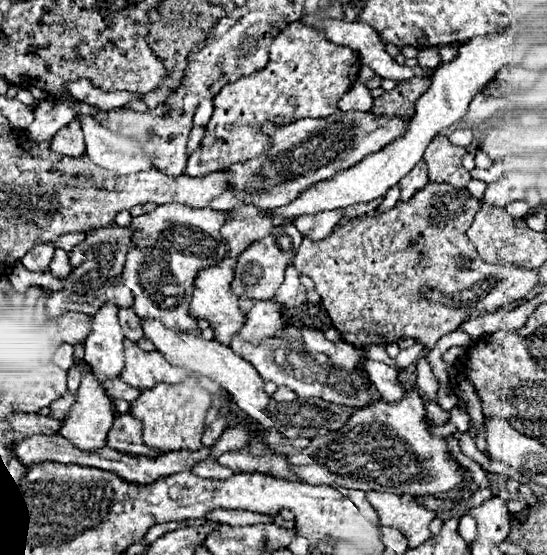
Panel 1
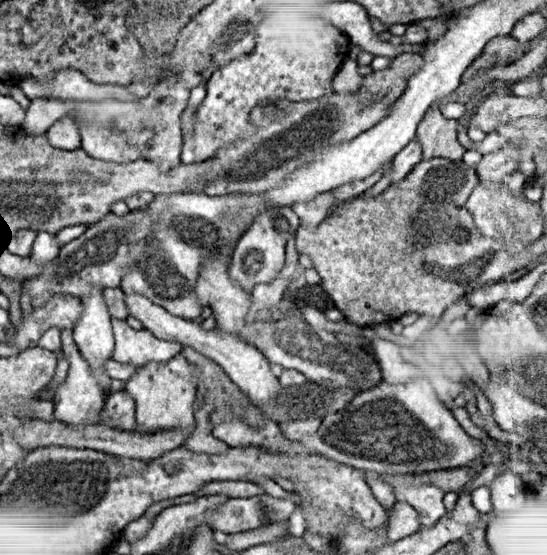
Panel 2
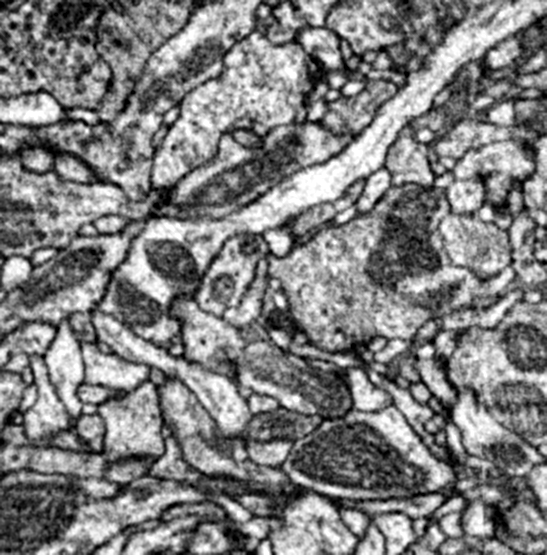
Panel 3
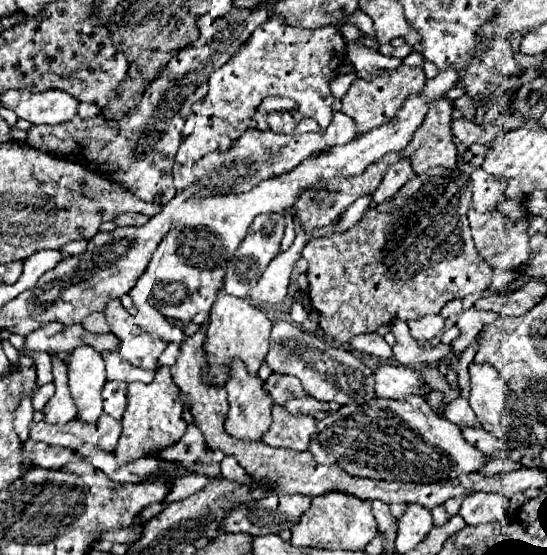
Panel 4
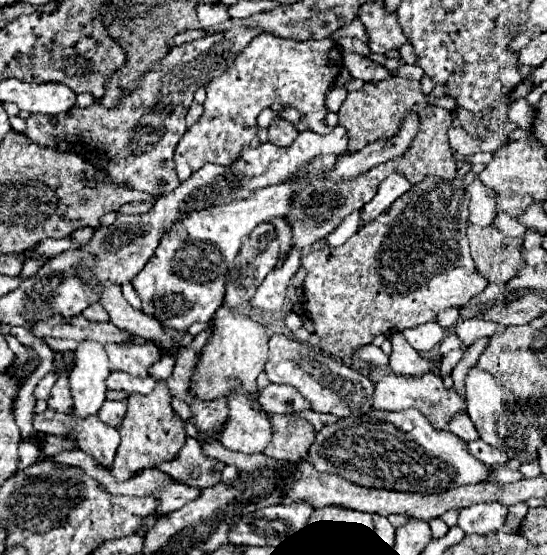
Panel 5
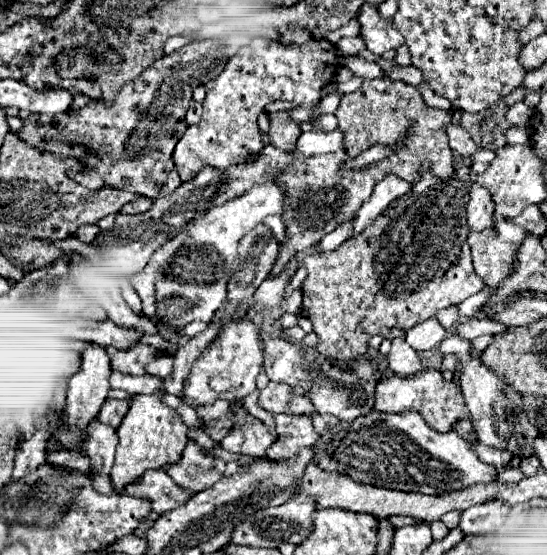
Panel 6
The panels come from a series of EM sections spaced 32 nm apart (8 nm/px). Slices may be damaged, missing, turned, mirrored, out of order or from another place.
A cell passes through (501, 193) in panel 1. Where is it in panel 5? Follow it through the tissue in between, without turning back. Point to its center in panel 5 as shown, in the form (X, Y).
(483, 209)

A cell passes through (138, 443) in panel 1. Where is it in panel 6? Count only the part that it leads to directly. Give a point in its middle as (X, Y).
(115, 410)

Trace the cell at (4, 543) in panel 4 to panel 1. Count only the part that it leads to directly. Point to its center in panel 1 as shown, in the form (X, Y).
(60, 526)

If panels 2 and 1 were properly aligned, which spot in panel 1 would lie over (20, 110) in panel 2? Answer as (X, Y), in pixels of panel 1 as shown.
(27, 113)

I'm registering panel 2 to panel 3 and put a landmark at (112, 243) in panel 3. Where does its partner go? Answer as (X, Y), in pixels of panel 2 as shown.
(141, 219)

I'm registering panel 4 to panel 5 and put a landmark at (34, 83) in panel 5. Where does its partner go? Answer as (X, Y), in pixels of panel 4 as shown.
(32, 93)

